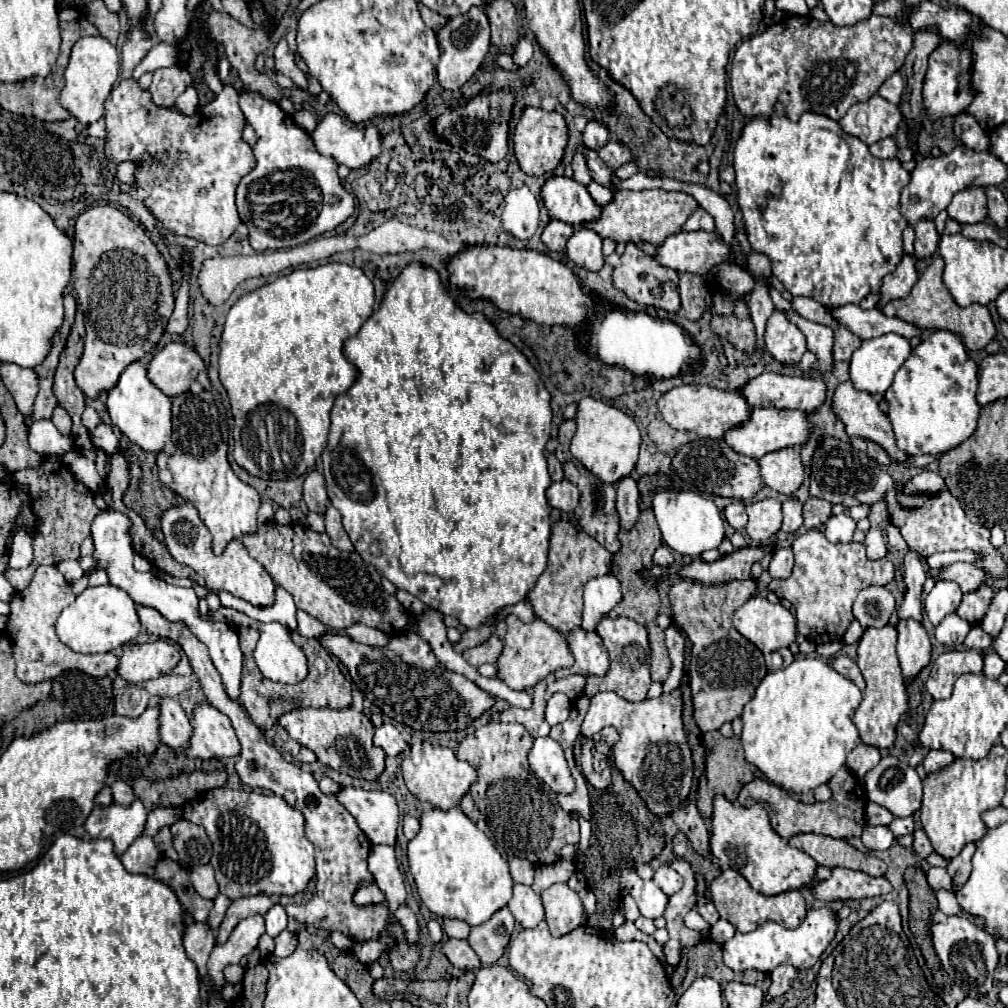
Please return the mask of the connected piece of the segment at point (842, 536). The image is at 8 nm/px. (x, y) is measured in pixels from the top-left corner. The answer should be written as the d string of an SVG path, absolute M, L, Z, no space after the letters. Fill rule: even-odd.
M848 513L832 515L824 525L826 525L824 533L830 543L848 543L856 529L856 521Z

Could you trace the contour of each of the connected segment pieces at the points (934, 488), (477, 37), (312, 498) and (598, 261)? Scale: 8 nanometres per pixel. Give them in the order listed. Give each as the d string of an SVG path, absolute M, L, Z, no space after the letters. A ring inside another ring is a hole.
M918 471L908 483L906 483L906 493L918 495L932 495L932 493L940 493L944 489L944 479L940 477L940 473L932 473L932 471Z
M472 7L466 15L450 19L438 31L438 45L440 45L440 61L436 67L438 81L444 89L460 89L480 67L484 57L490 51L490 25L488 17L482 7Z
M312 469L312 471L306 473L304 501L306 501L310 511L324 515L326 503L328 503L328 495L326 495L326 485L324 485L324 475L318 469Z
M588 227L576 229L574 235L568 239L566 257L578 267L584 267L588 271L600 271L604 265L602 237Z

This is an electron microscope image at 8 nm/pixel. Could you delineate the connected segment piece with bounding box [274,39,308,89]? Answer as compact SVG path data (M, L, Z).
M280 39L276 49L274 49L274 61L276 61L276 71L284 73L286 77L290 77L300 89L306 89L308 79L306 75L296 67L296 55L288 49L286 39Z

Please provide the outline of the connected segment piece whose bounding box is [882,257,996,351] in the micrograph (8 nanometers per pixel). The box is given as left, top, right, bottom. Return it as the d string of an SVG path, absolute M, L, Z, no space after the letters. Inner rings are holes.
M934 257L932 263L926 267L926 271L918 277L916 285L912 287L912 293L904 299L894 299L890 301L888 305L882 307L882 313L888 315L888 317L900 317L908 323L914 323L922 329L948 329L956 335L962 337L964 345L970 349L970 351L980 351L984 349L994 337L996 337L996 327L992 323L992 317L988 313L988 309L984 305L970 305L970 307L958 307L956 301L952 299L952 295L948 293L946 285L942 283L942 269L944 269L944 263L940 257Z

